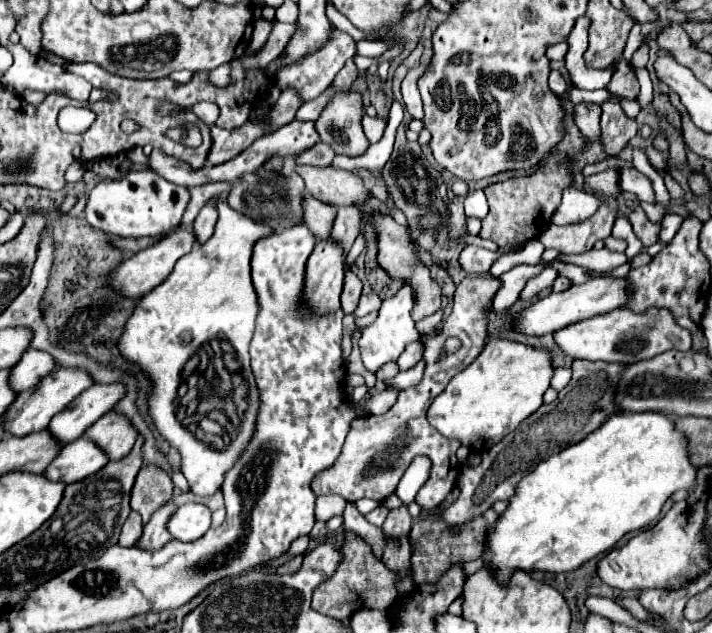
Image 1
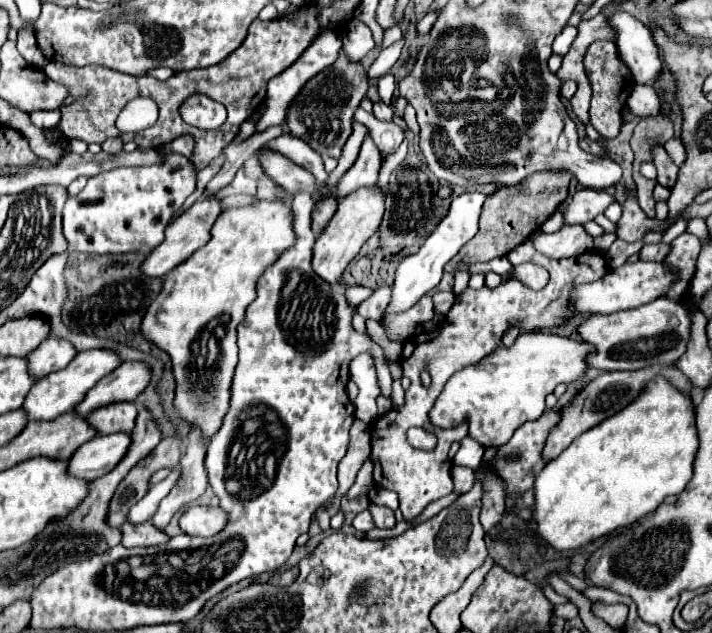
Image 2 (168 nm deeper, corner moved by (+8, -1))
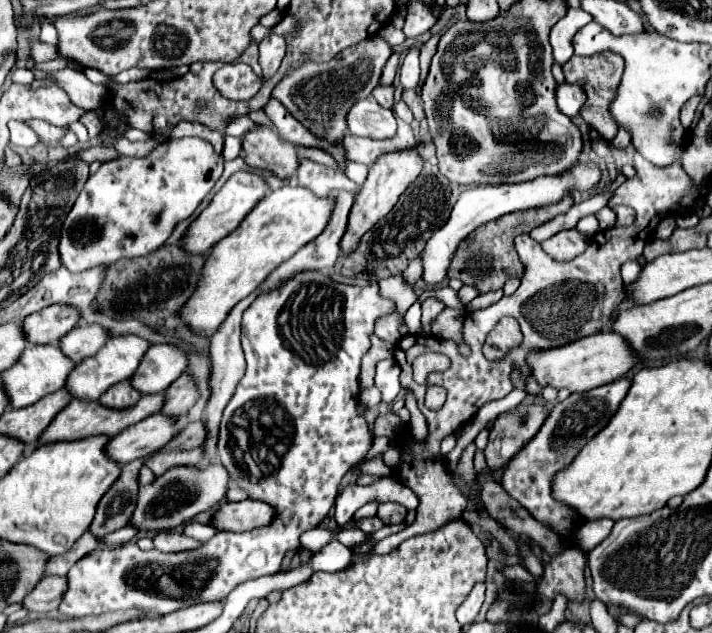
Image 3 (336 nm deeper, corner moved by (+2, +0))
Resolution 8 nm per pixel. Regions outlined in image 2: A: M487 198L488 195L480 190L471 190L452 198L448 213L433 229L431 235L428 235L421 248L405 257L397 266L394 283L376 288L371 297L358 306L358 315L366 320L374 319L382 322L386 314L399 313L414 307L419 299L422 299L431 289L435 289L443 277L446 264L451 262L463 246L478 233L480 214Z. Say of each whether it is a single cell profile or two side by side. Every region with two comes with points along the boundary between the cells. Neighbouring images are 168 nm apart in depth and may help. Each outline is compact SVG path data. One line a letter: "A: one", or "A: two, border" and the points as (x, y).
A: two, border (392, 285), (390, 301), (385, 310), (386, 313)

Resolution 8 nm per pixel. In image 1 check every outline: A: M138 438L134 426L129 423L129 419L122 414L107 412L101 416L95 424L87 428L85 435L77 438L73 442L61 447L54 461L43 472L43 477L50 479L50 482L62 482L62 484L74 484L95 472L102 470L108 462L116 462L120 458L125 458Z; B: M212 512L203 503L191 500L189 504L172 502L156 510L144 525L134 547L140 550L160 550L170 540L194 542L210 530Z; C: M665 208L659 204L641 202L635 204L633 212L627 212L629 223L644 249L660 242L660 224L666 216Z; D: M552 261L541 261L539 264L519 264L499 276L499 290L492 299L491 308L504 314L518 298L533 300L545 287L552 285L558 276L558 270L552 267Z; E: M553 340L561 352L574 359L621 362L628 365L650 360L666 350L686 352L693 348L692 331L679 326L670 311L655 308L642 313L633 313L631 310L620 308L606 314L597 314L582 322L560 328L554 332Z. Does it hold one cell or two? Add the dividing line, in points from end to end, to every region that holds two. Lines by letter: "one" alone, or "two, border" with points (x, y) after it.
A: two, border (84, 436), (106, 455), (108, 461)
B: two, border (178, 504), (165, 525), (172, 538)
C: two, border (638, 203), (643, 209), (644, 214), (650, 220), (659, 224)
D: two, border (551, 267), (545, 267), (535, 275), (522, 288), (519, 294), (520, 297)
E: one

